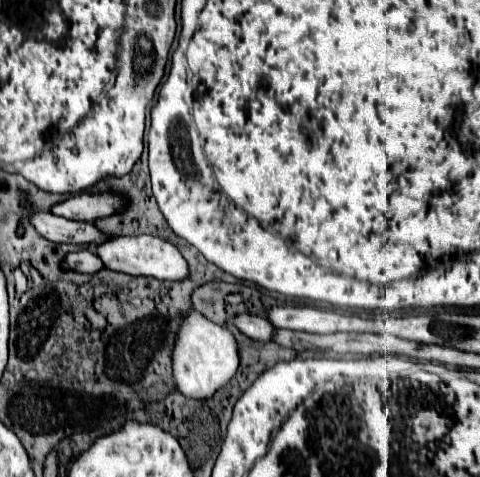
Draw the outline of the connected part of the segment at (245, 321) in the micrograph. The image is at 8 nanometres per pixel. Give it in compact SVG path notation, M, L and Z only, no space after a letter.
M243 314L235 318L235 326L247 334L253 340L261 340L261 342L269 342L275 336L275 326L263 318L263 316L251 316L251 314Z

